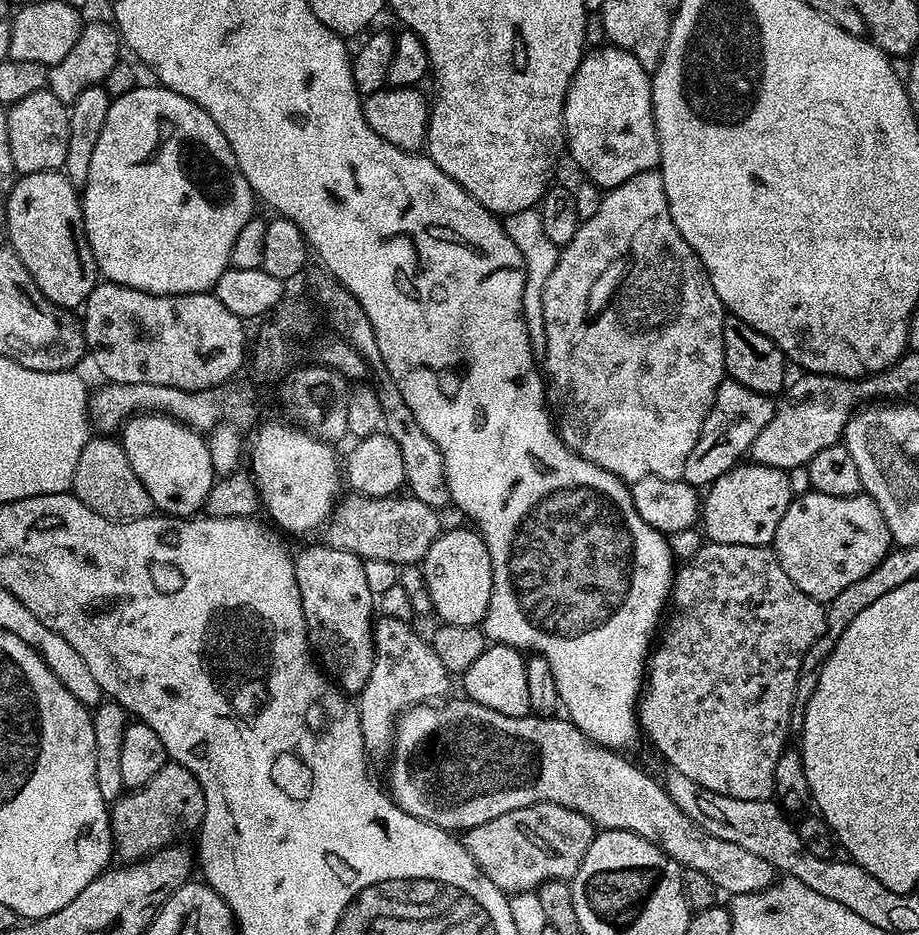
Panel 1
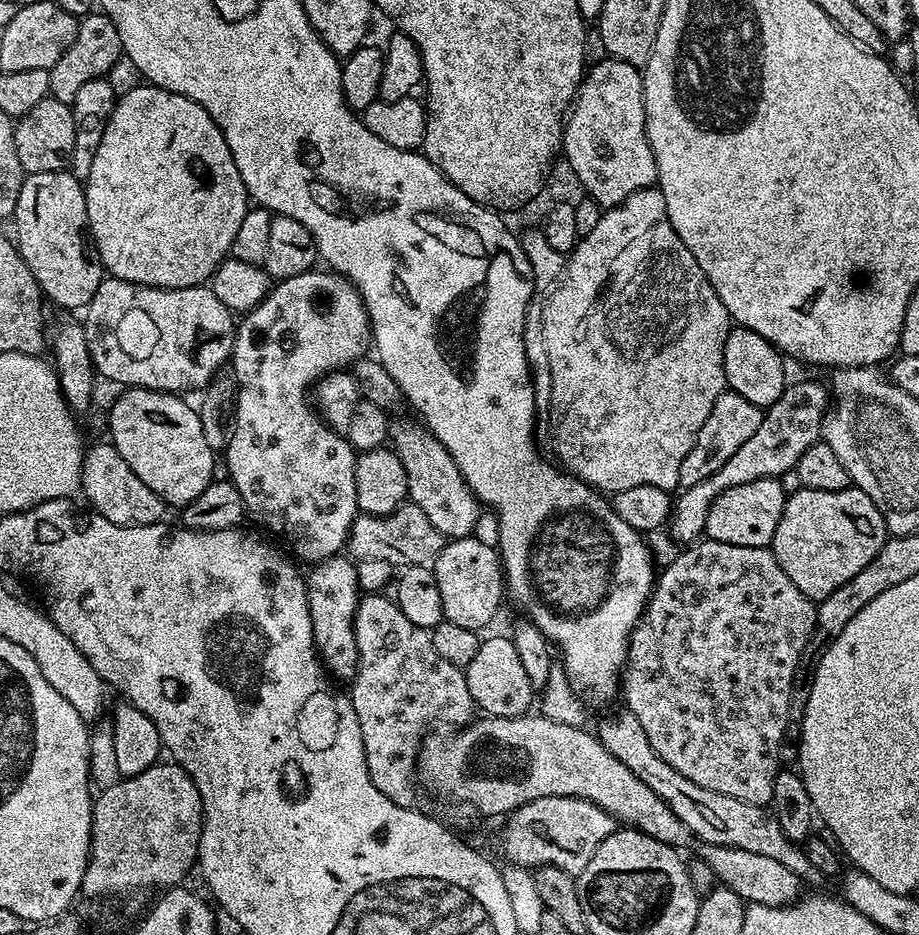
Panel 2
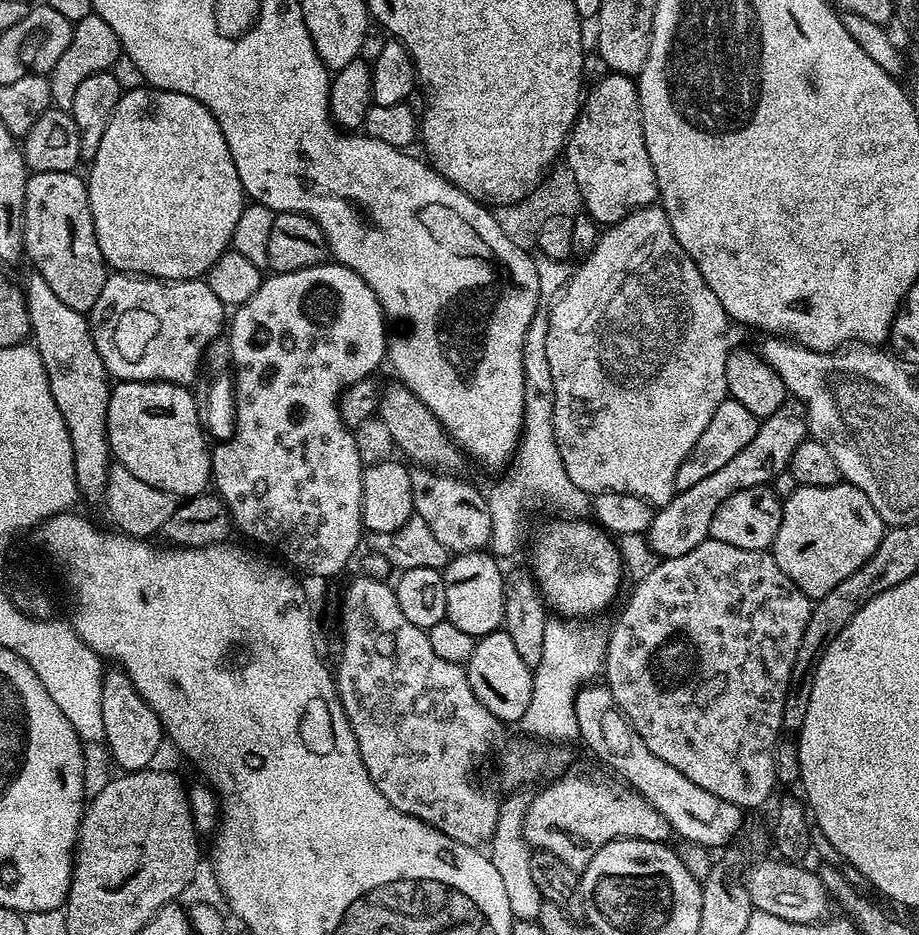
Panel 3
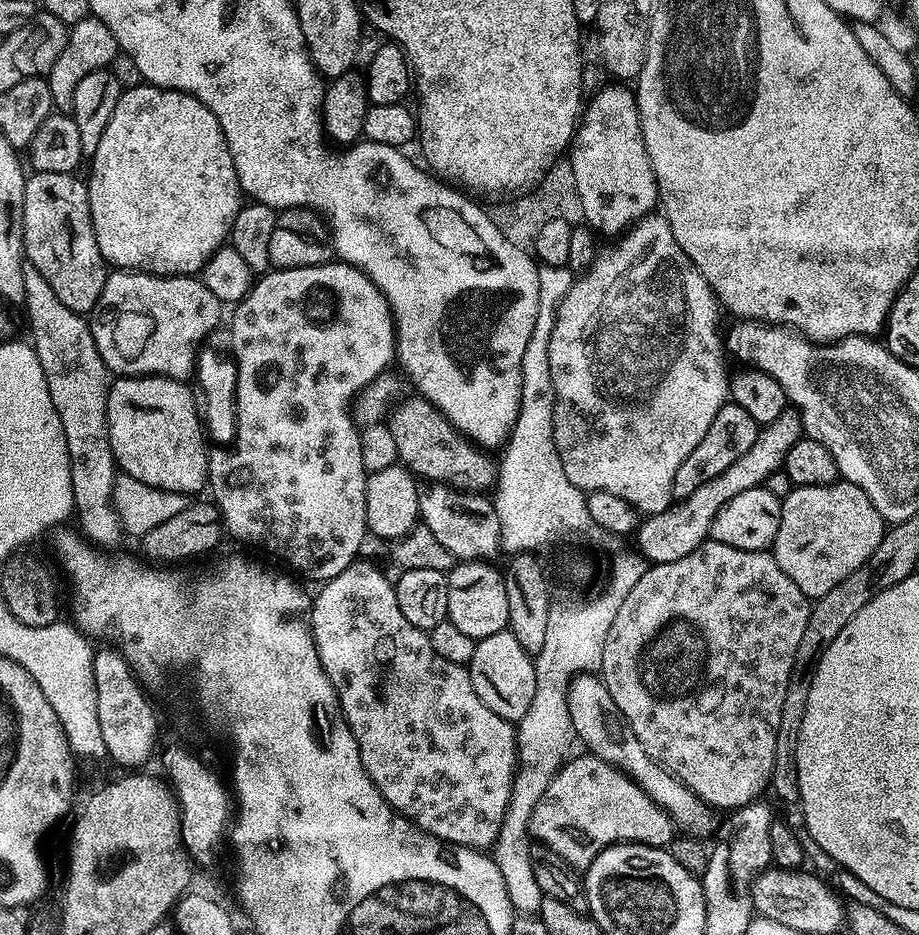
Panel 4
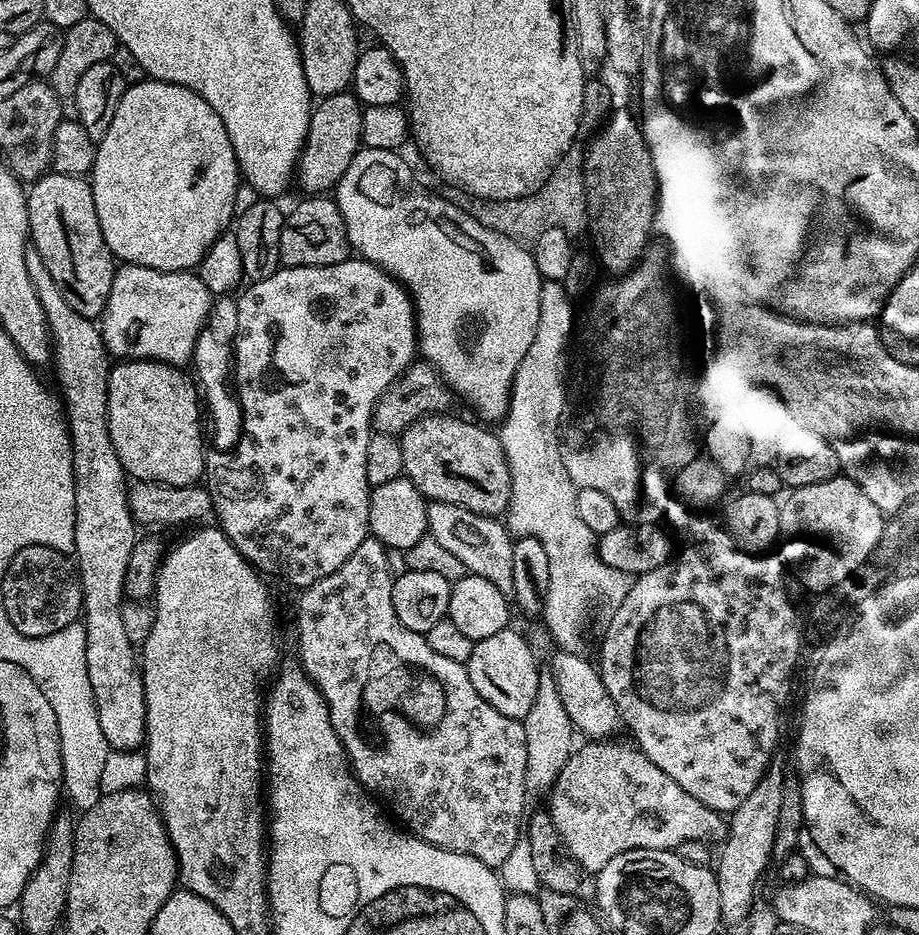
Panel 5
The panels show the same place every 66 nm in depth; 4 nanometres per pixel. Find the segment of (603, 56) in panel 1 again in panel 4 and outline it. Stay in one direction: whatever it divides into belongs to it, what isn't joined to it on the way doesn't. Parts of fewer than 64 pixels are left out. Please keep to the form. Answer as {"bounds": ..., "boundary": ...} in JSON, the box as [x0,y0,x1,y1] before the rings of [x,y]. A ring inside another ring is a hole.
{"bounds":[574,82,658,237],"boundary":[[[620,82],[609,83],[608,87],[599,89],[595,93],[596,96],[592,101],[587,101],[586,107],[582,112],[582,123],[577,127],[575,138],[579,141],[576,144],[576,153],[574,153],[574,174],[576,180],[580,180],[580,197],[582,198],[582,206],[588,208],[588,218],[586,220],[587,227],[591,228],[597,234],[605,232],[608,236],[619,237],[621,234],[627,233],[639,220],[643,220],[645,216],[653,211],[652,207],[658,204],[658,189],[656,186],[656,175],[652,169],[652,163],[648,157],[648,151],[644,145],[644,135],[642,134],[642,126],[640,125],[640,111],[636,105],[636,93],[631,87],[625,86]]]}

